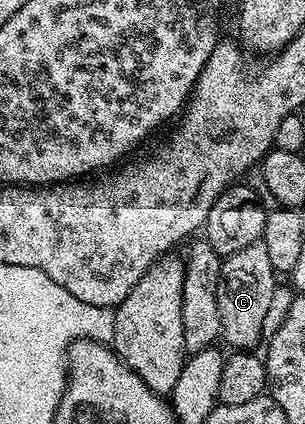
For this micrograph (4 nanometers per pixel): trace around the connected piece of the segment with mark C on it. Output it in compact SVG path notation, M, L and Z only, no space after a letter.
M261 240L249 244L249 248L241 248L241 252L233 252L222 259L217 284L217 312L221 320L221 338L224 343L227 341L236 351L251 352L256 349L255 345L259 341L264 341L263 325L276 285L277 275L273 264L269 264L269 252Z

